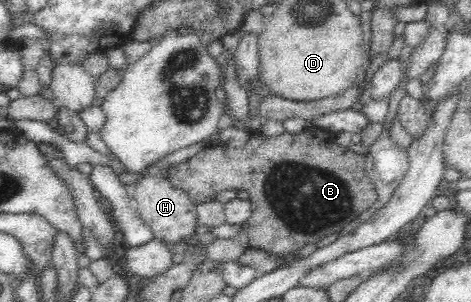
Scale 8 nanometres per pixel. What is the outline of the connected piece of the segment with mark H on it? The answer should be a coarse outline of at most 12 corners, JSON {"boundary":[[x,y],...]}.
{"boundary":[[164,175],[133,186],[136,210],[154,238],[193,237],[196,205]]}

